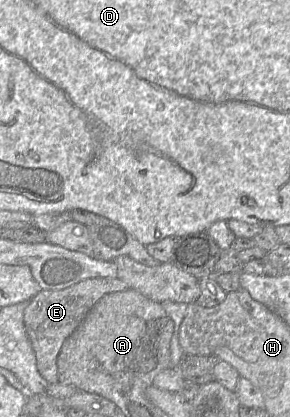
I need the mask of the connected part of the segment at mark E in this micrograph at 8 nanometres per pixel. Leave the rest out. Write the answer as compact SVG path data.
M95 277L60 290L41 290L24 310L24 325L36 355L39 373L48 384L58 382L57 359L65 340L77 329L93 305L105 294L124 291L128 285L119 278Z

